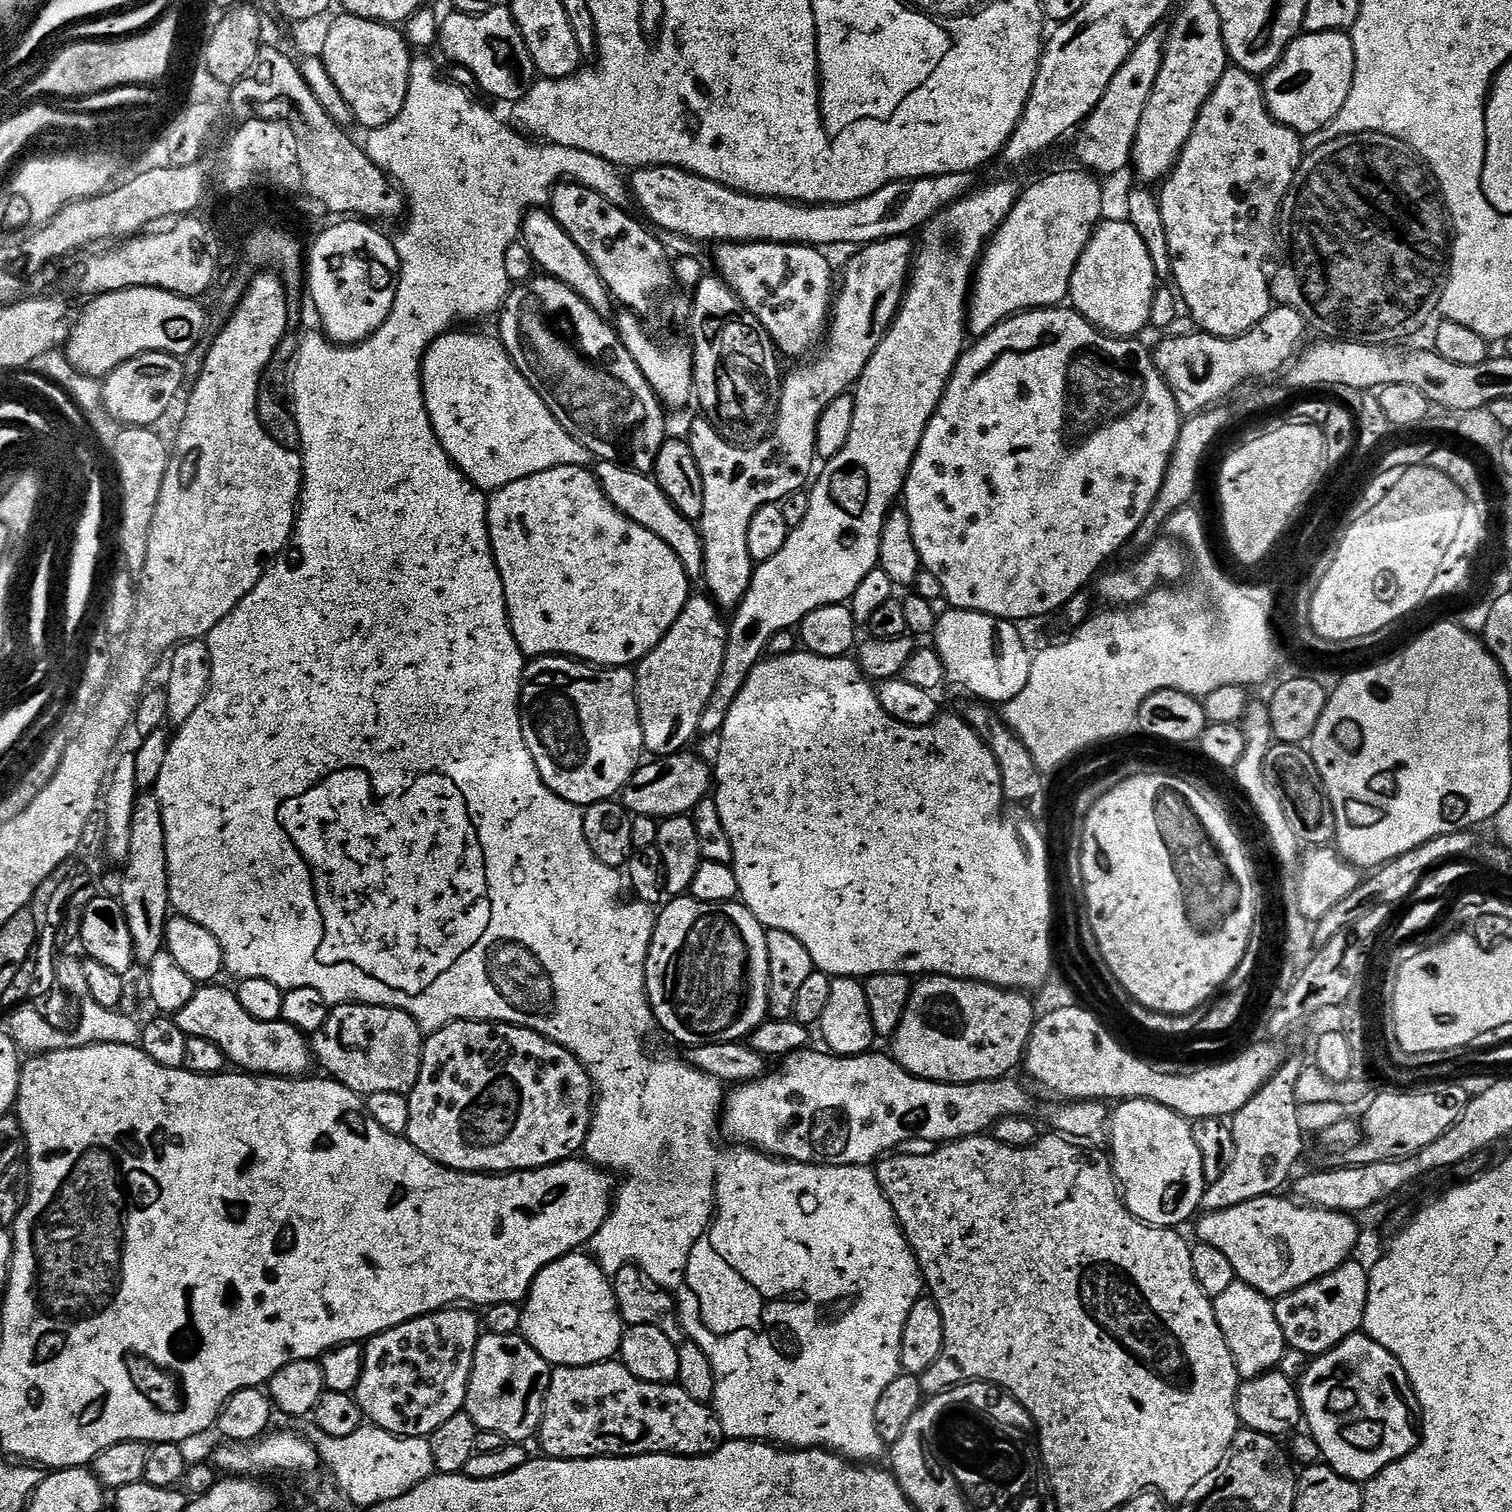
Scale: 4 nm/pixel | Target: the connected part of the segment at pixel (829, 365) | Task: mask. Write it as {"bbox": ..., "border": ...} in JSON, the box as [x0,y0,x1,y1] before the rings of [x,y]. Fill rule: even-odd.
{"bbox":[686,236,913,610],"border":[[[890,236],[853,252],[856,253],[844,268],[844,281],[841,284],[839,281],[834,296],[822,347],[807,362],[797,363],[800,365],[789,376],[787,373],[783,377],[778,392],[776,422],[767,440],[747,446],[732,444],[707,418],[694,421],[692,429],[686,433],[702,474],[704,491],[704,509],[698,522],[704,543],[702,583],[708,587],[705,588],[707,595],[721,610],[734,610],[752,585],[754,562],[744,541],[750,518],[754,518],[762,506],[779,504],[786,494],[801,491],[813,479],[812,463],[818,460],[816,431],[822,410],[858,383],[874,350],[878,350],[893,318],[900,311],[912,271],[913,241],[907,236]]]}

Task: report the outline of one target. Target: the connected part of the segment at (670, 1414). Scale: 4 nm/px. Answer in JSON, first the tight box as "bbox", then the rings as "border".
{"bbox":[538,1359,726,1460],"border":[[[615,1359],[603,1360],[601,1364],[590,1366],[574,1366],[573,1368],[562,1368],[559,1366],[551,1369],[548,1378],[548,1388],[544,1392],[544,1405],[540,1415],[540,1426],[538,1429],[538,1441],[545,1457],[554,1460],[591,1460],[594,1456],[651,1456],[653,1454],[667,1454],[669,1456],[708,1456],[716,1451],[721,1444],[725,1443],[726,1437],[722,1426],[718,1422],[715,1411],[708,1404],[699,1404],[686,1390],[680,1388],[679,1383],[651,1384],[645,1380],[638,1379],[623,1362]]]}

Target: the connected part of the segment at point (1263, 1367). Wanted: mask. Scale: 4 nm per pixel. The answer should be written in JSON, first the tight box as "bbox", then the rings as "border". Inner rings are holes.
{"bbox":[1214,1282,1286,1381],"border":[[[1237,1282],[1227,1287],[1222,1294],[1214,1297],[1214,1307],[1218,1326],[1226,1338],[1226,1346],[1234,1358],[1234,1366],[1238,1370],[1241,1381],[1253,1380],[1255,1376],[1261,1376],[1264,1372],[1271,1372],[1281,1367],[1280,1359],[1283,1358],[1284,1352],[1286,1353],[1286,1345],[1282,1326],[1278,1326],[1275,1303],[1269,1297],[1262,1295],[1258,1290],[1254,1290],[1249,1284]]]}

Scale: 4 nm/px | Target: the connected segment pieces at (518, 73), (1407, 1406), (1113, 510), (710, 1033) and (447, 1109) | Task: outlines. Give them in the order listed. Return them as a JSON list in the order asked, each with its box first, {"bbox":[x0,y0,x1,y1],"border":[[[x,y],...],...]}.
[{"bbox":[438,6,538,102],"border":[[[501,6],[477,16],[455,10],[449,13],[440,25],[438,48],[453,60],[453,65],[468,70],[482,91],[500,100],[515,102],[533,91],[538,73],[530,58],[530,50],[526,50],[526,42],[514,22],[511,7]]]},{"bbox":[1298,1334,1420,1482],"border":[[[1357,1334],[1315,1357],[1309,1364],[1312,1365],[1305,1370],[1304,1377],[1298,1380],[1300,1406],[1306,1424],[1308,1420],[1307,1431],[1316,1440],[1323,1463],[1328,1467],[1347,1480],[1367,1482],[1386,1470],[1386,1466],[1398,1462],[1416,1449],[1420,1443],[1420,1404],[1406,1378],[1406,1370],[1402,1370],[1398,1358],[1394,1358],[1386,1346],[1378,1346],[1378,1342],[1370,1337]]]},{"bbox":[902,306,1182,622],"border":[[[1057,306],[1033,308],[1008,317],[994,330],[979,337],[976,345],[973,348],[971,345],[961,355],[948,380],[944,397],[922,434],[922,442],[908,471],[902,493],[902,507],[910,518],[910,530],[914,534],[914,546],[918,546],[920,563],[927,575],[929,572],[940,583],[953,609],[981,612],[1013,622],[1032,620],[1047,612],[1059,613],[1083,589],[1080,587],[1092,575],[1095,577],[1105,567],[1103,564],[1127,540],[1135,537],[1158,498],[1158,490],[1162,490],[1164,475],[1178,442],[1182,423],[1180,408],[1158,370],[1156,357],[1142,341],[1140,338],[1110,336],[1082,318],[1075,308]]]},{"bbox":[646,894,770,1046],"border":[[[690,894],[677,896],[669,899],[659,909],[654,926],[652,941],[648,947],[646,958],[646,990],[648,991],[648,1004],[652,1008],[652,1014],[657,1025],[660,1024],[683,1046],[695,1046],[698,1044],[713,1044],[714,1042],[740,1042],[752,1035],[756,1027],[769,1019],[770,1009],[768,1007],[768,978],[770,972],[770,960],[766,950],[766,938],[768,932],[763,924],[754,918],[754,914],[743,904],[743,902],[729,902],[727,904],[707,904],[698,902]]]},{"bbox":[406,1020,594,1174],"border":[[[455,1020],[453,1024],[445,1024],[443,1028],[431,1033],[424,1041],[424,1053],[420,1059],[418,1082],[407,1093],[410,1106],[410,1122],[406,1138],[422,1150],[434,1162],[452,1168],[456,1172],[486,1172],[503,1174],[505,1172],[526,1172],[530,1168],[544,1168],[547,1164],[556,1164],[560,1160],[575,1157],[584,1147],[584,1138],[588,1127],[592,1124],[594,1107],[594,1089],[588,1073],[581,1069],[578,1058],[570,1054],[553,1040],[539,1036],[534,1030],[520,1028],[517,1024],[502,1024],[482,1020]]]}]

